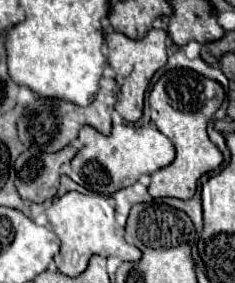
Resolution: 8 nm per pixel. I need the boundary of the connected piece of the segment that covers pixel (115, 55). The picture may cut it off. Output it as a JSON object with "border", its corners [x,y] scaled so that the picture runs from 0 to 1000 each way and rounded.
{"border":[[[634,106],[617,120],[617,134],[600,141],[557,141],[515,113],[472,113],[455,120],[455,212],[489,247],[489,283],[506,304],[498,325],[498,360],[489,389],[540,424],[540,431],[583,431],[609,403],[609,346],[617,346],[617,318],[634,311],[634,290],[651,276],[651,261],[702,233],[711,219],[711,163],[702,163],[702,134],[711,113],[694,106]]]}

